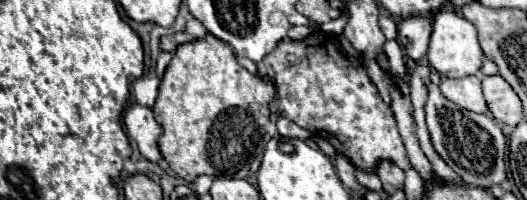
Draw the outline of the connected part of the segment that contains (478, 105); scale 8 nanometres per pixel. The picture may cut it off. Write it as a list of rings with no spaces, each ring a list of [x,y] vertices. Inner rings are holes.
[[[476,75],[460,77],[460,79],[444,77],[440,83],[440,91],[446,99],[450,99],[452,103],[456,103],[462,109],[482,113],[482,115],[490,115],[488,105],[484,103],[480,79]]]

